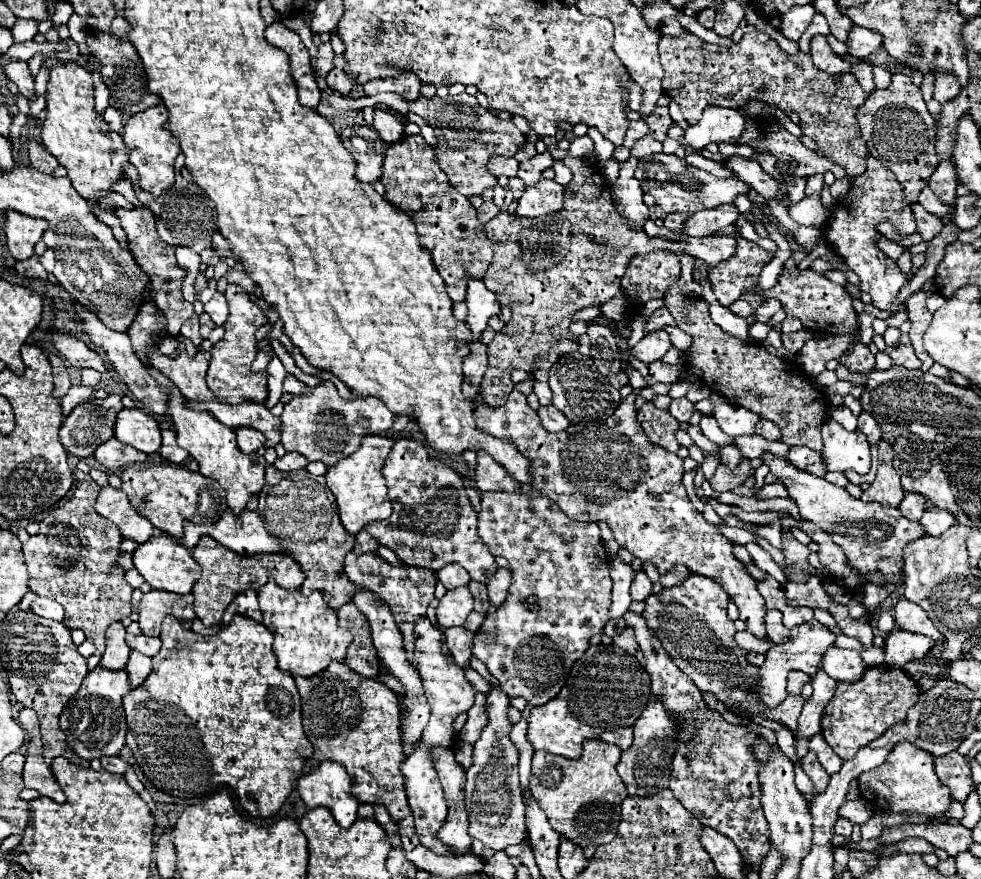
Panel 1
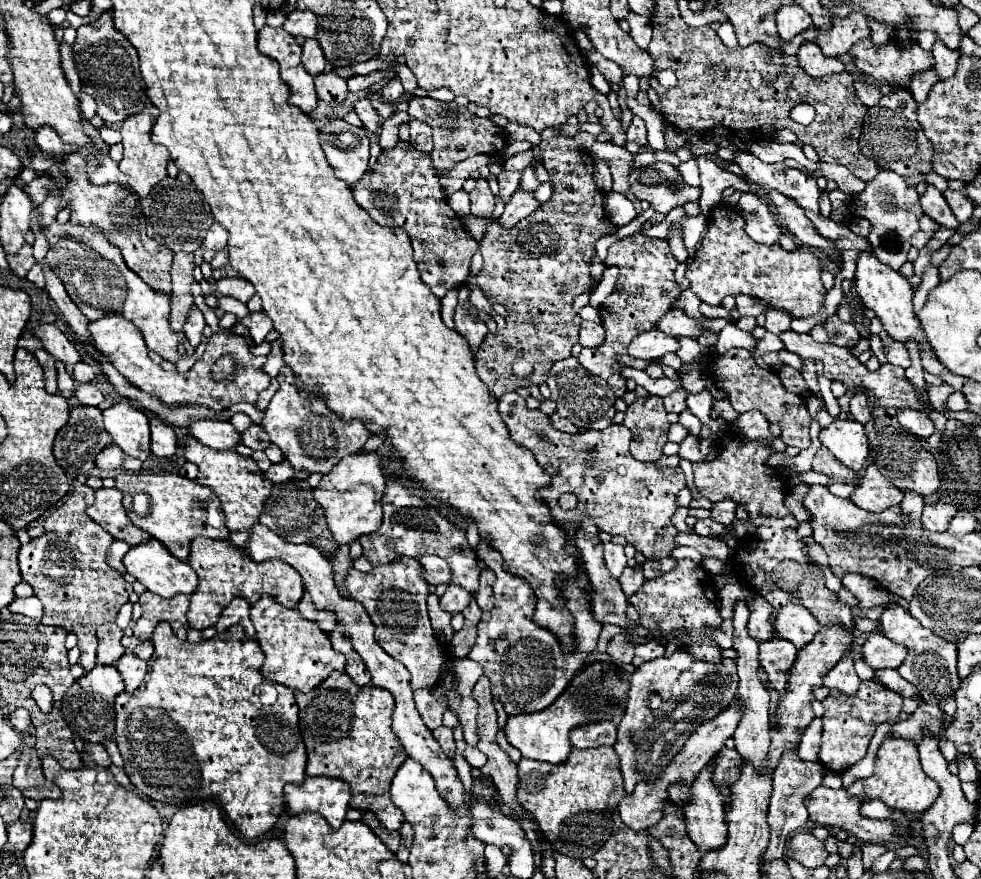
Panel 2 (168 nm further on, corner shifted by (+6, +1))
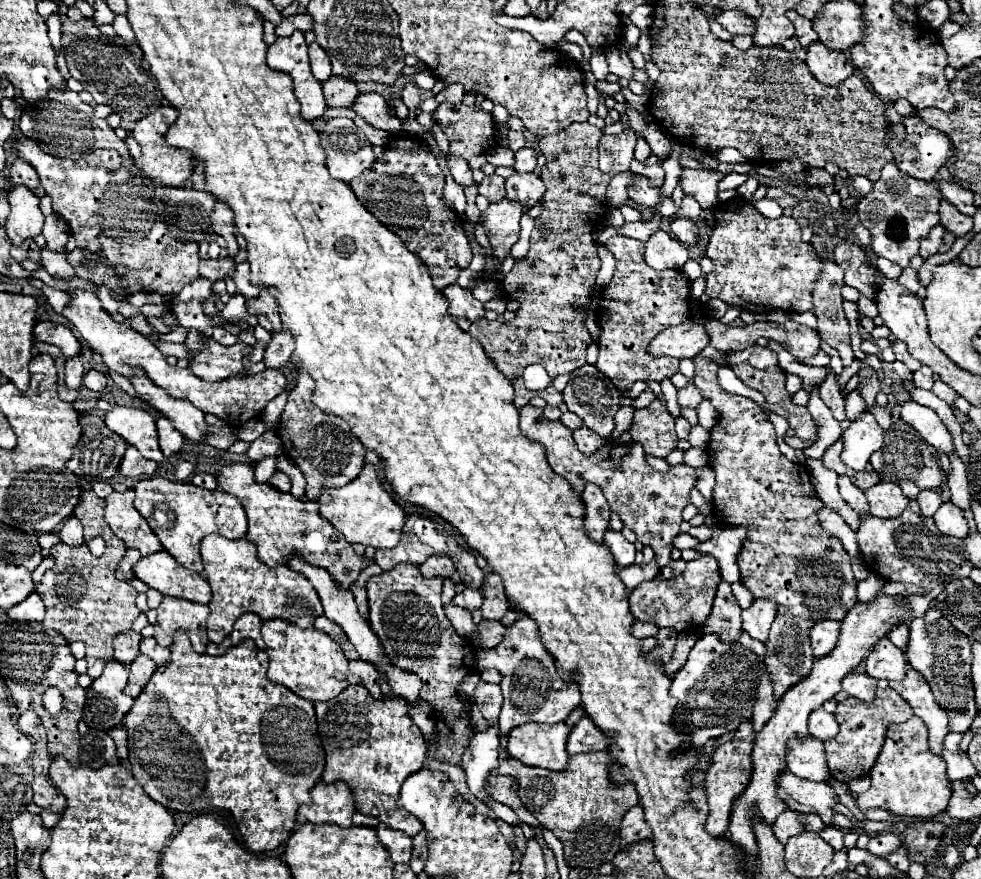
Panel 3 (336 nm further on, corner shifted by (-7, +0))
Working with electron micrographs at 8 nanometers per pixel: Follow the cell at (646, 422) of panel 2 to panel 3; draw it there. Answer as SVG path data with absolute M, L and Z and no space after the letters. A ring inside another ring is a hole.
M658 399L652 401L652 409L636 409L630 435L634 443L642 445L644 451L654 457L666 457L670 451L674 451L678 441L674 417Z

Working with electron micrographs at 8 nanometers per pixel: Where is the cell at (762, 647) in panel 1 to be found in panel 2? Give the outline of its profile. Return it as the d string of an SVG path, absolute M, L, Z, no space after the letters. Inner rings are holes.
M723 620L721 628L717 632L713 630L711 636L715 636L715 640L721 648L731 648L733 646L733 624L731 624L731 620Z

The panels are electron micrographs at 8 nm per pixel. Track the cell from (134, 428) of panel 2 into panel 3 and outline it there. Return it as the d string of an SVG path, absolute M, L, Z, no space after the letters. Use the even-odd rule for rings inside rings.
M114 405L106 413L104 423L110 431L126 439L126 443L134 445L144 455L144 459L152 459L156 463L162 463L166 459L158 447L154 417L148 411Z

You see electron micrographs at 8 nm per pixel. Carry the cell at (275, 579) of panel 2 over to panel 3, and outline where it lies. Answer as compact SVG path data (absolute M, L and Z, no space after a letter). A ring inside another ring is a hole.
M208 535L200 547L204 577L212 587L210 599L210 617L206 623L206 635L212 643L222 643L230 633L236 619L244 613L256 613L262 621L282 619L300 629L312 627L314 619L320 617L322 603L312 587L312 583L296 571L286 567L264 567L256 557L256 547L248 539L230 541L222 535Z

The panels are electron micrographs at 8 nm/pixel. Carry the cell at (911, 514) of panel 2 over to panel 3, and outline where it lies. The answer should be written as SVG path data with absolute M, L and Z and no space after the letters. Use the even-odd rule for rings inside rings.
M920 491L920 495L916 497L916 501L918 501L920 511L922 511L924 517L932 517L936 513L936 509L944 503L938 491Z

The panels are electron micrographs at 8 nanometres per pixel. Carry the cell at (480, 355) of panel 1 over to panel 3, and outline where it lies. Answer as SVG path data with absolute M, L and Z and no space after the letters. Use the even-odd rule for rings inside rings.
M452 283L446 289L442 289L442 295L448 301L448 313L452 317L464 317L468 321L476 321L484 317L482 303L474 299L468 289L462 289L458 283Z

